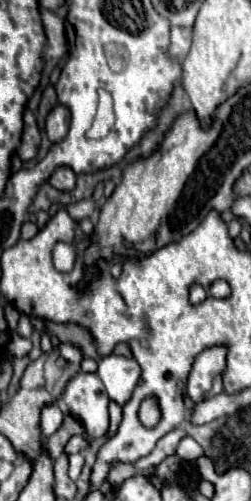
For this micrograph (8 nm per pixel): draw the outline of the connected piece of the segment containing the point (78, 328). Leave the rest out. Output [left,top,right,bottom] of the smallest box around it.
[47,321,101,361]

